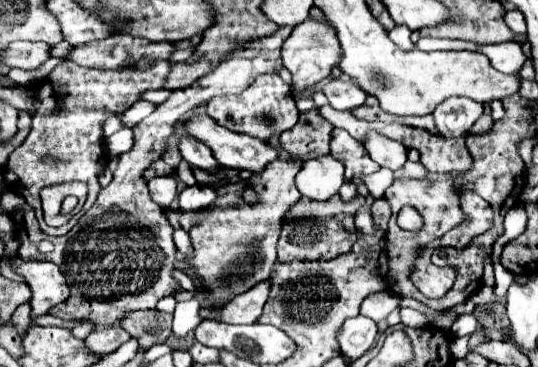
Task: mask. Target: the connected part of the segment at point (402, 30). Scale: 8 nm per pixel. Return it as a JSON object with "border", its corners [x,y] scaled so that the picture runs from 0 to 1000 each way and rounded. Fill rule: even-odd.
{"border":[[[736,68],[736,74],[721,90],[721,101],[725,101],[743,134],[758,134],[758,139],[766,139],[766,134],[770,134],[770,117],[762,112],[762,90],[766,90],[766,84],[758,84],[755,74]]]}

